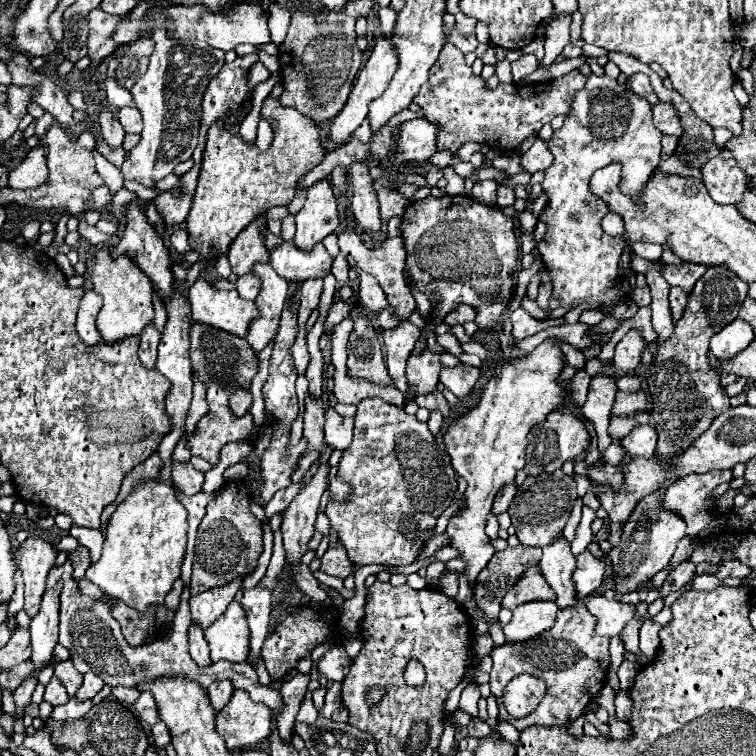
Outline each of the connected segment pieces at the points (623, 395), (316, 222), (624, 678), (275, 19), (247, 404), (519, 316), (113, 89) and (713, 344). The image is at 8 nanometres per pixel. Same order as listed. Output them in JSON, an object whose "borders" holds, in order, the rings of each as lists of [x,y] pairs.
{"borders":[[[[618,392],[612,408],[612,416],[634,416],[636,410],[646,408],[646,396],[644,392],[628,394],[628,392]]],[[[318,180],[308,188],[304,208],[296,214],[294,244],[300,250],[310,250],[338,228],[338,206],[330,182]]],[[[624,659],[620,665],[617,676],[619,678],[620,688],[622,690],[629,690],[638,672],[638,667],[635,663]]],[[[272,3],[269,7],[269,12],[268,27],[271,41],[281,44],[285,39],[290,25],[291,13],[278,3]]],[[[236,388],[228,400],[228,406],[234,416],[244,416],[252,408],[252,392],[246,388]]],[[[516,308],[510,316],[512,322],[512,336],[514,340],[524,340],[528,336],[534,336],[536,332],[546,328],[546,322],[542,320],[534,320],[524,308]]],[[[106,78],[106,82],[104,82],[104,92],[106,92],[108,102],[110,102],[112,106],[116,106],[116,108],[134,106],[130,92],[128,92],[126,88],[122,88],[120,84],[116,84],[116,80],[112,80],[112,78]]],[[[736,318],[724,330],[710,338],[710,352],[718,360],[730,360],[738,352],[742,352],[752,340],[754,340],[752,326],[746,324],[742,318]]]]}

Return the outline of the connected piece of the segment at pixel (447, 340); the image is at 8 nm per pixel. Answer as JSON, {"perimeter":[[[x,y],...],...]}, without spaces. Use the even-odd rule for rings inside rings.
{"perimeter":[[[442,334],[442,336],[436,336],[436,340],[440,342],[440,346],[442,346],[446,352],[452,352],[454,356],[460,356],[460,354],[462,354],[460,344],[456,342],[454,336],[450,336],[450,334]]]}

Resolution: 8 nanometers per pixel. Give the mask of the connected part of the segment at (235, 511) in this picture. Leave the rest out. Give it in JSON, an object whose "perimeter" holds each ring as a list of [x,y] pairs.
{"perimeter":[[[228,480],[206,506],[206,516],[198,528],[196,554],[192,566],[192,596],[254,572],[262,554],[262,524],[250,512],[250,492],[242,480]]]}

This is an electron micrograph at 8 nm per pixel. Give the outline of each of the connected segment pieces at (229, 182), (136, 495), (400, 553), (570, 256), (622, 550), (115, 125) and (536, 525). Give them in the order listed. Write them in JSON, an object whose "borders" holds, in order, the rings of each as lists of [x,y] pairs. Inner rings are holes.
{"borders":[[[[266,96],[260,110],[260,116],[270,122],[274,132],[274,140],[270,142],[270,148],[266,152],[260,152],[256,144],[248,146],[240,138],[240,134],[232,132],[232,124],[242,116],[244,108],[240,106],[224,120],[222,128],[218,128],[218,124],[214,122],[206,134],[198,186],[186,220],[190,244],[202,256],[208,256],[212,248],[216,248],[218,254],[228,252],[232,240],[254,218],[258,218],[262,210],[268,210],[272,206],[288,206],[294,198],[298,178],[318,166],[326,154],[326,150],[322,148],[318,124],[312,118],[296,112],[294,108],[278,104],[278,100],[272,96]]],[[[160,480],[136,482],[132,492],[116,506],[116,512],[110,516],[104,528],[104,546],[96,564],[86,570],[86,578],[100,586],[108,596],[114,596],[128,606],[144,612],[150,606],[164,604],[166,594],[172,590],[174,580],[180,576],[180,566],[186,552],[186,532],[188,532],[188,512],[178,502],[176,492],[170,484]]],[[[380,398],[358,404],[354,440],[344,450],[338,468],[338,476],[352,484],[352,496],[344,504],[328,502],[326,516],[356,566],[412,564],[432,538],[438,516],[456,496],[456,472],[444,446],[424,422]],[[398,436],[402,436],[402,462],[396,452]]],[[[590,74],[586,78],[584,88],[580,92],[576,92],[576,96],[572,98],[570,112],[564,120],[564,126],[554,130],[554,134],[548,142],[548,150],[554,154],[554,162],[548,170],[544,170],[546,178],[542,182],[542,190],[548,194],[548,206],[538,216],[538,224],[534,230],[534,240],[538,244],[538,252],[554,282],[552,298],[560,300],[560,304],[600,300],[606,304],[604,308],[612,310],[614,304],[618,302],[616,298],[620,294],[620,286],[612,288],[612,284],[618,278],[618,262],[620,262],[620,254],[624,248],[624,238],[608,236],[602,230],[600,220],[604,214],[608,214],[608,206],[604,206],[604,202],[590,192],[590,188],[588,188],[590,176],[592,176],[592,172],[608,166],[610,162],[620,162],[622,170],[624,170],[622,186],[626,188],[626,194],[638,196],[642,186],[650,178],[650,174],[660,164],[660,140],[662,140],[662,132],[656,130],[656,126],[652,124],[650,102],[644,100],[642,96],[626,90],[616,78]]],[[[670,482],[666,486],[662,486],[660,490],[656,490],[654,494],[646,496],[646,500],[642,498],[638,502],[638,506],[632,510],[632,518],[622,528],[620,544],[614,546],[608,554],[608,558],[612,562],[612,578],[614,578],[616,594],[626,594],[626,592],[646,594],[648,580],[654,578],[654,574],[658,574],[660,570],[664,570],[670,564],[676,544],[680,542],[680,538],[684,538],[684,530],[686,530],[684,520],[680,516],[676,516],[674,512],[662,510],[658,504],[660,494],[664,494],[664,490],[668,486],[670,486]]],[[[100,106],[100,132],[110,146],[120,146],[126,134],[108,106]]],[[[556,470],[554,474],[548,474],[548,476],[538,476],[538,478],[528,476],[508,508],[512,526],[516,528],[516,536],[520,544],[538,546],[538,548],[552,544],[552,540],[556,540],[556,536],[562,534],[576,498],[578,498],[576,482],[572,476],[564,474],[562,470]]]]}

